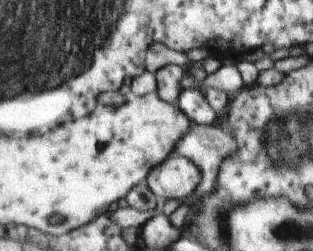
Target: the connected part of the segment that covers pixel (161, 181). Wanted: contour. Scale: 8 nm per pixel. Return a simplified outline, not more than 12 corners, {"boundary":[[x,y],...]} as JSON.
{"boundary":[[173,152],[149,174],[155,195],[182,200],[203,172]]}

